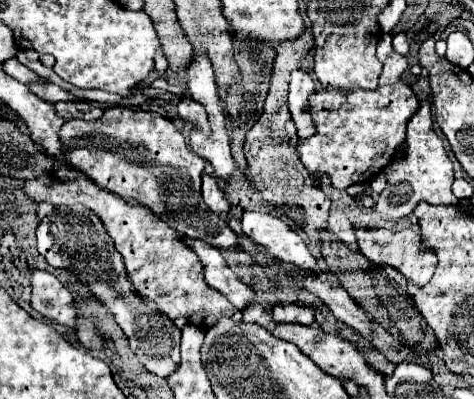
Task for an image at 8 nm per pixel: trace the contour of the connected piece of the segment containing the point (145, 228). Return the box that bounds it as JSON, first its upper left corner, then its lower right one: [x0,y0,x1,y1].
[24,175,242,329]

